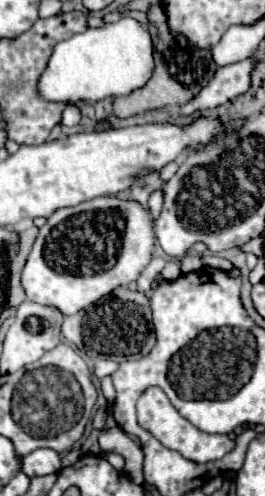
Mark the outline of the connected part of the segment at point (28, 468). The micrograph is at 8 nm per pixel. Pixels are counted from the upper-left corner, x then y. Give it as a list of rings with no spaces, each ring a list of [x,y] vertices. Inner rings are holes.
[[[35,449],[27,457],[23,457],[23,473],[27,477],[49,475],[59,471],[61,471],[61,459],[59,453],[53,449]]]

